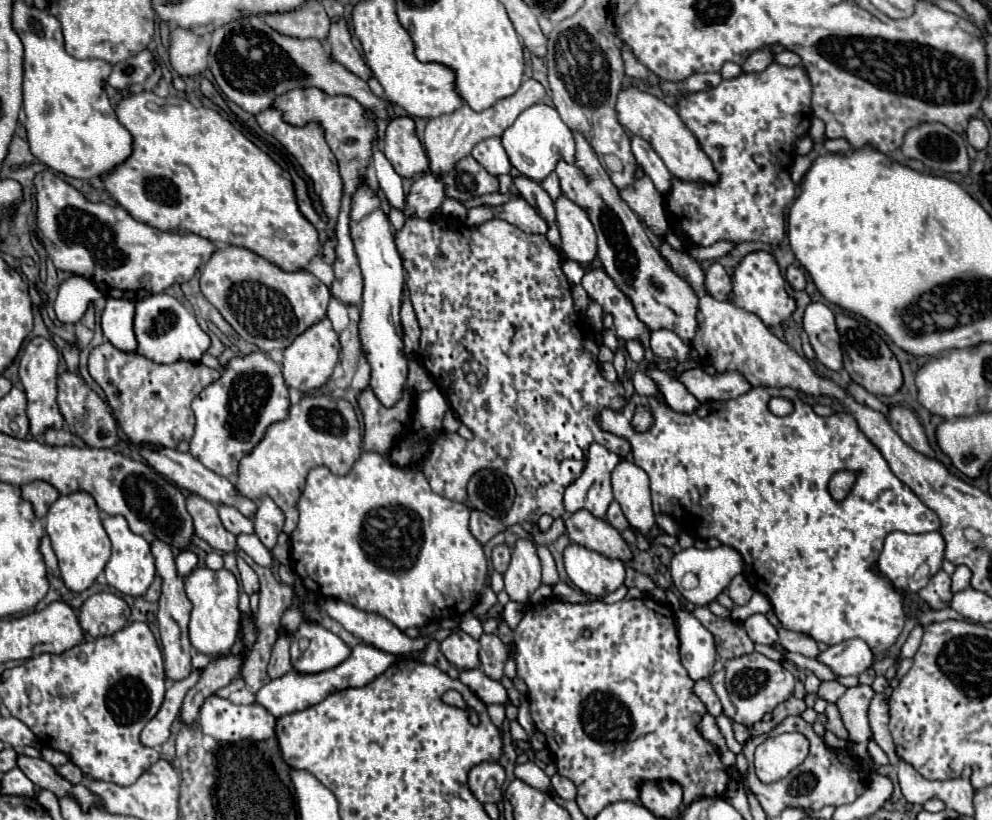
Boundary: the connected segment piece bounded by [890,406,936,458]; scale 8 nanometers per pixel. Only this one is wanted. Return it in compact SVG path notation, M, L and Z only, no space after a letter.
M894 406L890 408L890 426L900 434L900 438L916 452L928 456L928 458L936 458L936 452L932 450L932 446L928 444L928 438L916 418L916 414L908 408L902 406Z

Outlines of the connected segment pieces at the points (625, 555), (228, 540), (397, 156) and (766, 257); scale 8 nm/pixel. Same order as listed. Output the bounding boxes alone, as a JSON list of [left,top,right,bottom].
[[564,510,632,562],[188,494,236,552],[382,116,428,178],[730,250,796,328]]

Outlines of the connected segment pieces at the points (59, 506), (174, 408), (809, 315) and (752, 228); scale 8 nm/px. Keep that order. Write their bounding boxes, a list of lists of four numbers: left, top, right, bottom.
[[46,492,110,592],[88,342,220,448],[804,302,842,370],[664,64,812,246]]

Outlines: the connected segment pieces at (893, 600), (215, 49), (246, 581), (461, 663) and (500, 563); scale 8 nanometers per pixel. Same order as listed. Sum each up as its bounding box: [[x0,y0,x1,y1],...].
[[598,388,940,654],[208,16,386,118],[238,556,258,594],[440,630,480,670],[492,544,510,574]]

